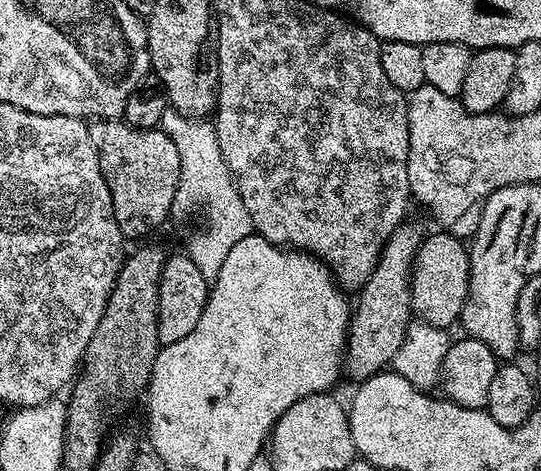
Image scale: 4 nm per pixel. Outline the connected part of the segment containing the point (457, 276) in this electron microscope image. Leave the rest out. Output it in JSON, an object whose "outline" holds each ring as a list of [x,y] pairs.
{"outline":[[[442,232],[428,233],[415,254],[411,269],[411,308],[416,319],[429,325],[451,328],[463,316],[465,300],[469,292],[469,260],[464,239]]]}

